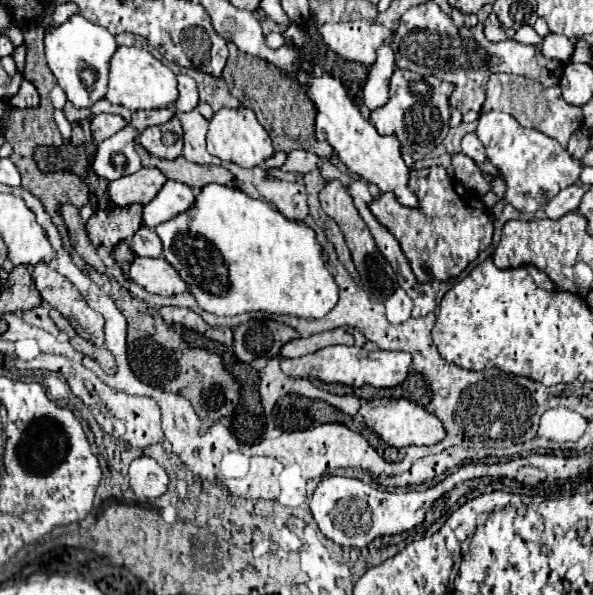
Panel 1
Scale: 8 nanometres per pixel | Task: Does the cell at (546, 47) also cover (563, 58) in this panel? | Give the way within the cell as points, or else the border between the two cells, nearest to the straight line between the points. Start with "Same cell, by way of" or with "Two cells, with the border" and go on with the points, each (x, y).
Same cell, by way of (555, 54)

